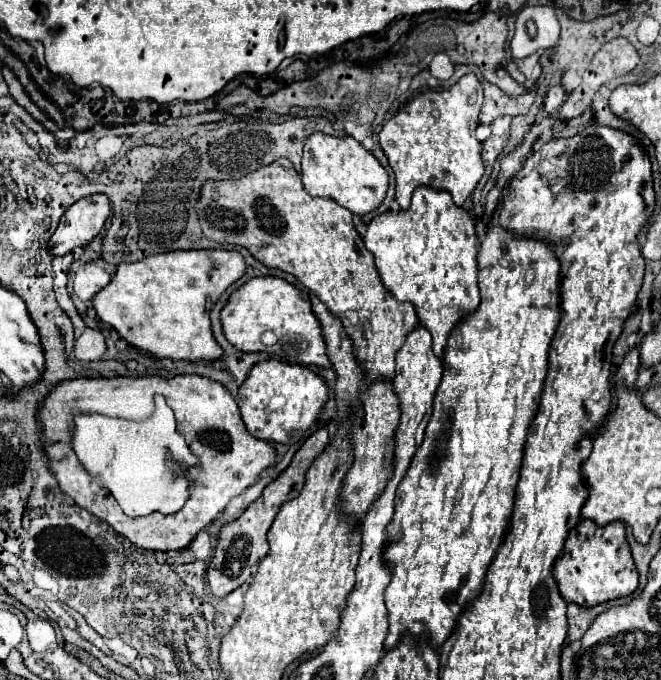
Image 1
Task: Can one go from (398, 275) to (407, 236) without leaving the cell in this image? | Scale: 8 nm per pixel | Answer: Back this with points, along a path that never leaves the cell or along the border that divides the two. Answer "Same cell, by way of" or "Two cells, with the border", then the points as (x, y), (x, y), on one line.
Same cell, by way of (392, 265)

